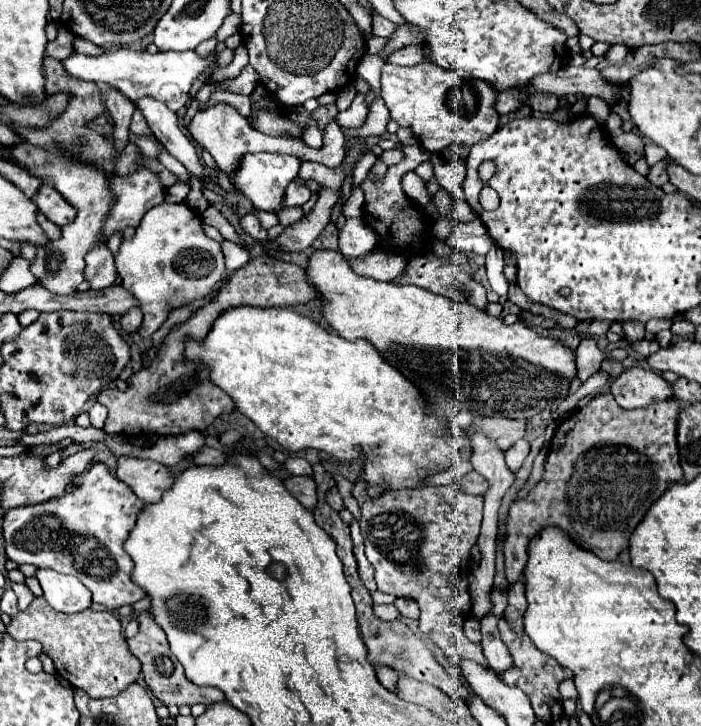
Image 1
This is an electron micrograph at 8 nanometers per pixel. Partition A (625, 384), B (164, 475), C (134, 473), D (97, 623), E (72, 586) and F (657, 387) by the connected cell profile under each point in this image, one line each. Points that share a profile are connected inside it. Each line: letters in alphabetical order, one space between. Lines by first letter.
A F
B C
D
E

